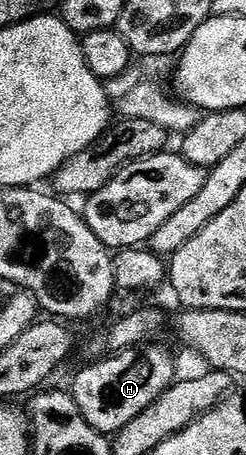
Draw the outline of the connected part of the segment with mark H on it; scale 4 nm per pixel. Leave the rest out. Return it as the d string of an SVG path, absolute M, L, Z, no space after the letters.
M133 347L115 355L105 356L97 365L88 365L72 381L70 392L74 403L94 431L115 435L146 407L150 407L177 380L176 365L164 349Z

